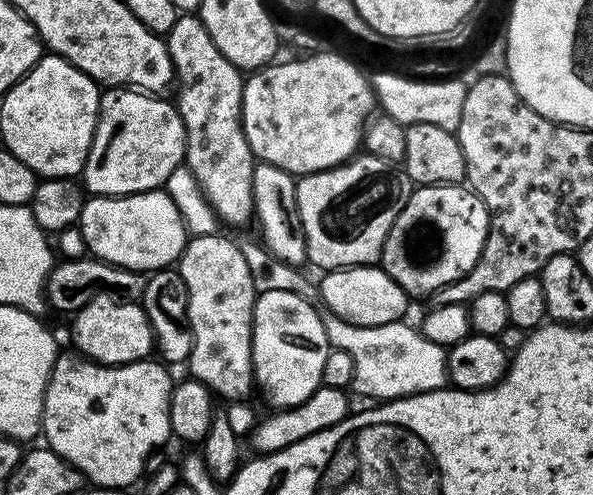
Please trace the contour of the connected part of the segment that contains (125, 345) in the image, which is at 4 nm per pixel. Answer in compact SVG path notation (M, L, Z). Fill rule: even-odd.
M95 296L71 320L75 351L97 364L133 364L153 355L154 337L143 303L119 300L116 296Z

